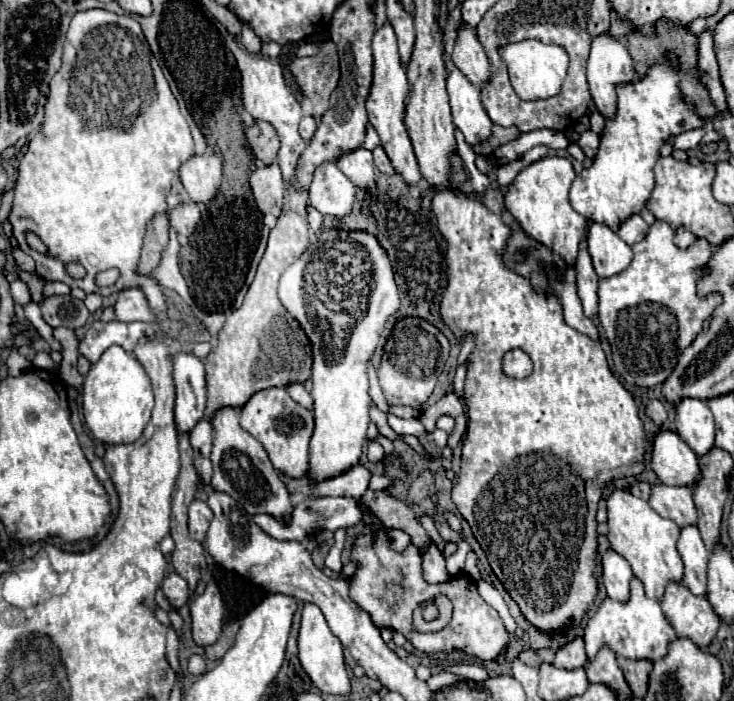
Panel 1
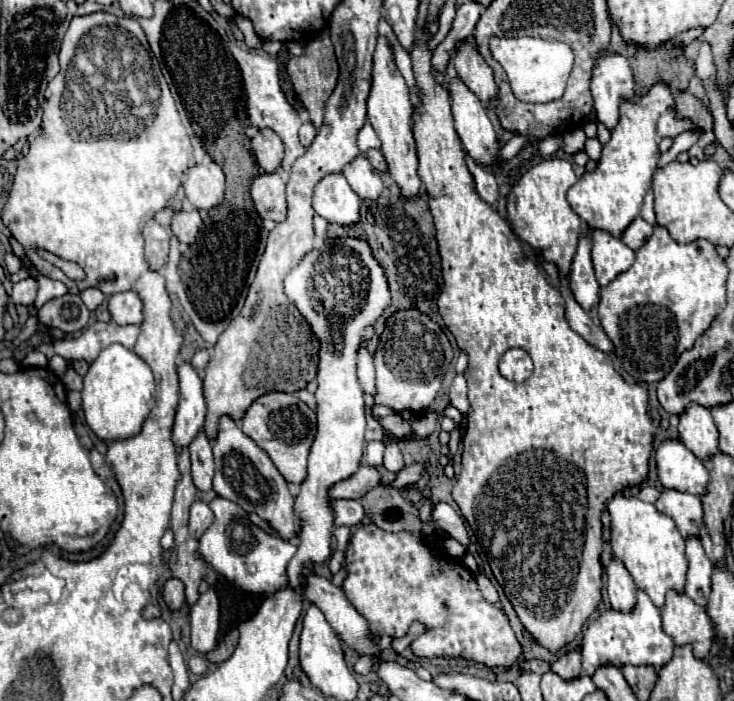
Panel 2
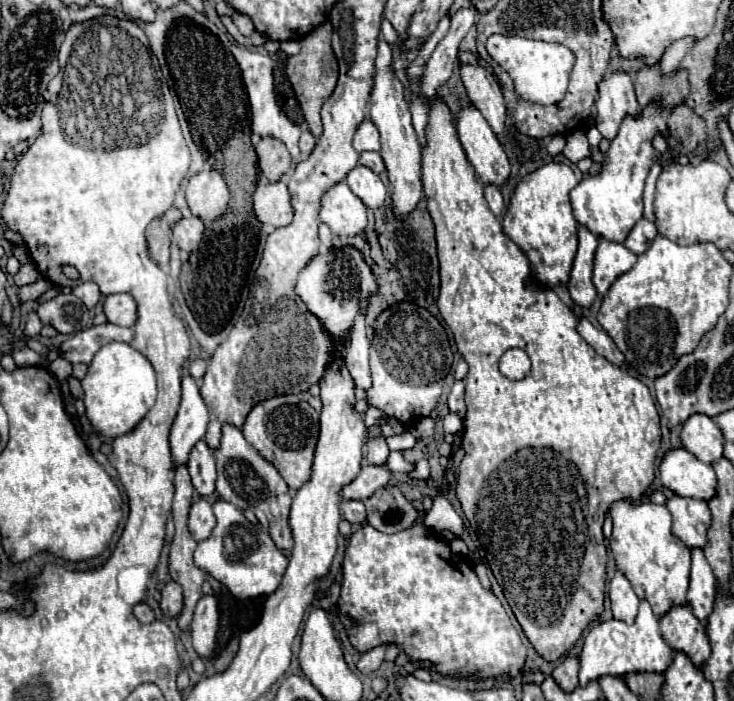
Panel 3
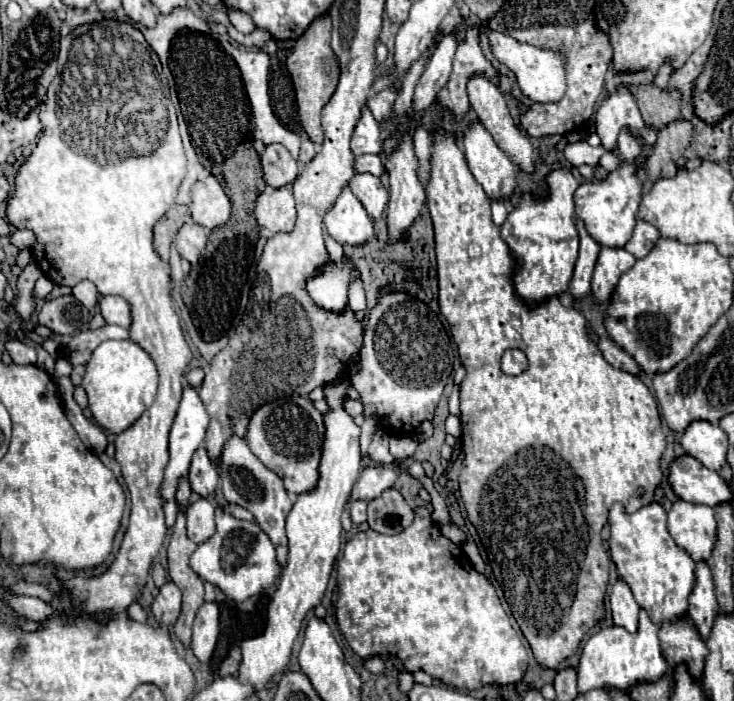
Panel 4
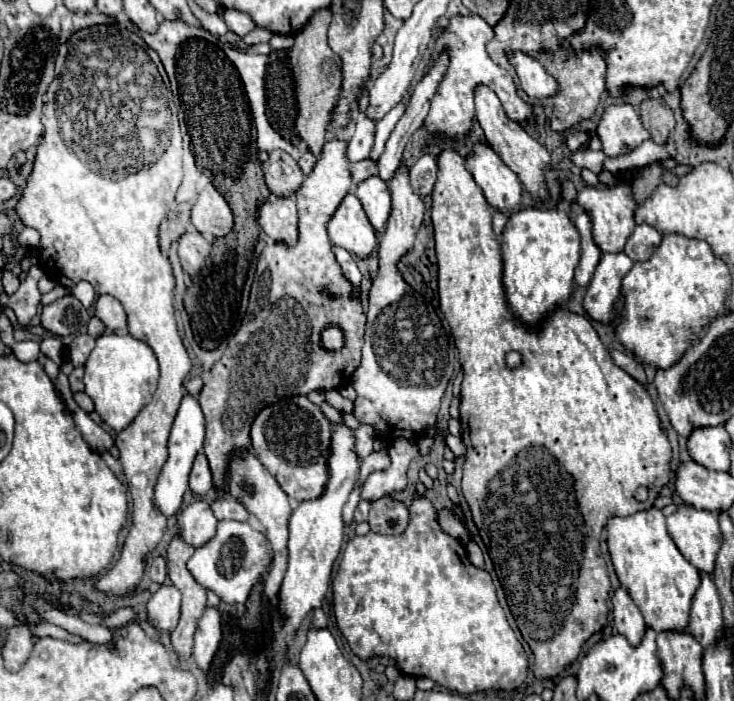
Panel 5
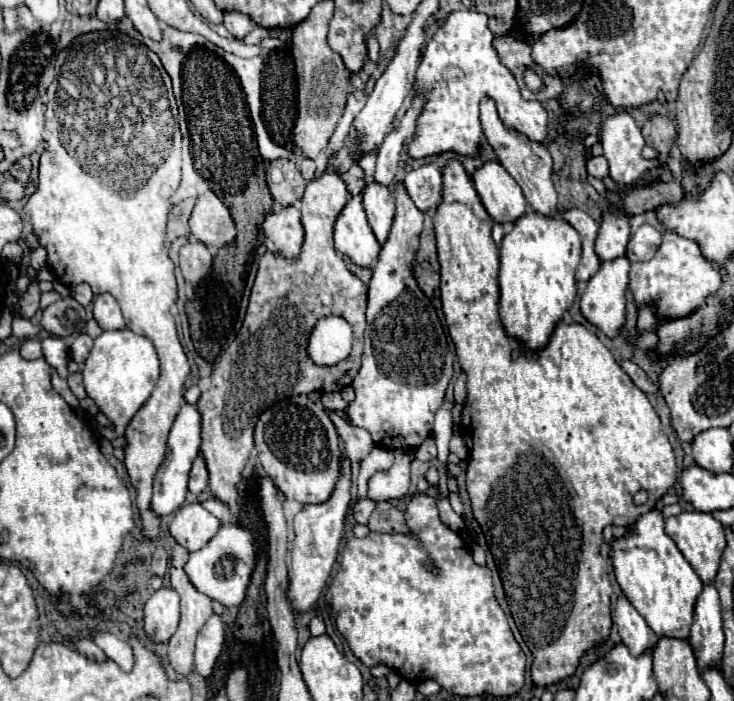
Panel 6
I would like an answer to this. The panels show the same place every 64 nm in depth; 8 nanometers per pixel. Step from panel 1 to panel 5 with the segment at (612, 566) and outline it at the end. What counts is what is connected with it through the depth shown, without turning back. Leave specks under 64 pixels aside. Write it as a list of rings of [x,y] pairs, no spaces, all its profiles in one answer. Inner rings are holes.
[[[618,588],[612,598],[612,616],[614,626],[630,644],[642,642],[642,632],[646,632],[646,622],[638,610],[638,606],[632,602],[628,592],[624,588]]]

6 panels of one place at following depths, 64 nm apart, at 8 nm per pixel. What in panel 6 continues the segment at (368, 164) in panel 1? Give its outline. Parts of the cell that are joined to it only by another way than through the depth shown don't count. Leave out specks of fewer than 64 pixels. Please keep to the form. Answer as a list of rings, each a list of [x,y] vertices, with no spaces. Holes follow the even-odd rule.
[[[372,182],[362,192],[364,210],[368,214],[368,224],[374,230],[380,244],[386,242],[390,234],[390,224],[394,222],[394,196],[386,186]]]

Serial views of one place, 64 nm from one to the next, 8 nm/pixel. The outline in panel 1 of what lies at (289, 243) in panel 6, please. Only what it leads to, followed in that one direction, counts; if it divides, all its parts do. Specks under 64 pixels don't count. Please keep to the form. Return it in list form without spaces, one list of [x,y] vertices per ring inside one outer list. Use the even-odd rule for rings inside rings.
[[[278,164],[258,166],[250,176],[250,188],[262,214],[274,214],[276,218],[282,214],[284,180]]]

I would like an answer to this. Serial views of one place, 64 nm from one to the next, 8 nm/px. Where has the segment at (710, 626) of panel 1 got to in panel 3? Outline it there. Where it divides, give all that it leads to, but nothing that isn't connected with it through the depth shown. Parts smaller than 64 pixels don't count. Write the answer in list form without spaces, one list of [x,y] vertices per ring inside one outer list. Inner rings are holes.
[[[688,604],[674,606],[666,616],[662,616],[660,632],[674,652],[686,652],[686,656],[690,656],[698,668],[702,668],[702,664],[710,658],[706,628],[692,614]]]

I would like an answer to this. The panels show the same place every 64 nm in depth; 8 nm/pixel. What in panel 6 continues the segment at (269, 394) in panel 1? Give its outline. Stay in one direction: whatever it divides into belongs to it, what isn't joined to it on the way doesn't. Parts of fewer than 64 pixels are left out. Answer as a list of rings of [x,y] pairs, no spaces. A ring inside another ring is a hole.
[[[292,396],[270,406],[256,424],[256,450],[258,460],[266,476],[270,476],[276,488],[290,500],[302,504],[322,504],[332,492],[340,476],[340,462],[344,452],[340,436],[328,416],[328,412],[312,402],[308,396]]]

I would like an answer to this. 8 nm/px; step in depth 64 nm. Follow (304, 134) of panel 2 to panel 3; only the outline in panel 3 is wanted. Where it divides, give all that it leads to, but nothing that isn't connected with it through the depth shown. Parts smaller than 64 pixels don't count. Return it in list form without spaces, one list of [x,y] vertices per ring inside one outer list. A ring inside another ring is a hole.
[[[304,130],[302,136],[300,136],[300,152],[302,152],[302,158],[310,156],[310,152],[314,150],[314,144],[316,144],[316,138],[308,130]]]

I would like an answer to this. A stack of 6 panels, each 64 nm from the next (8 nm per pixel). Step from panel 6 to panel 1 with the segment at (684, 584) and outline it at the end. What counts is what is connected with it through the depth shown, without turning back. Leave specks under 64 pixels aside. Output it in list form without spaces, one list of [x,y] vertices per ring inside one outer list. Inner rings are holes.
[[[616,490],[608,496],[608,540],[612,550],[628,560],[634,576],[644,584],[646,596],[662,600],[670,580],[682,580],[682,558],[678,556],[678,526],[672,520],[656,514],[648,502],[632,496],[626,490]]]

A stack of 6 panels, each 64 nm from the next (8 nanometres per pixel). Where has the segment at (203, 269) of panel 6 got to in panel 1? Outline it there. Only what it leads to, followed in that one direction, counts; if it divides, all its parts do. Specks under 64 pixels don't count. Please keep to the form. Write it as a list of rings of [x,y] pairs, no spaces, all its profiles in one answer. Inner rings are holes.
[[[182,202],[174,210],[170,210],[170,226],[182,236],[190,236],[196,230],[198,220],[200,220],[200,210],[194,202],[190,204]]]

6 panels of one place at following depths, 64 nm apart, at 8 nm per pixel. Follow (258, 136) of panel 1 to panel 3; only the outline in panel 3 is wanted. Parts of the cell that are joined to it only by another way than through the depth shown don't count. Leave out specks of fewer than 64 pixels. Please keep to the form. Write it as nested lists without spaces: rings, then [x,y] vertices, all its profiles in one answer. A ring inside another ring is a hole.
[[[262,138],[256,146],[260,172],[268,182],[280,180],[284,174],[294,170],[294,164],[290,160],[290,152],[286,152],[286,146],[276,138]]]

